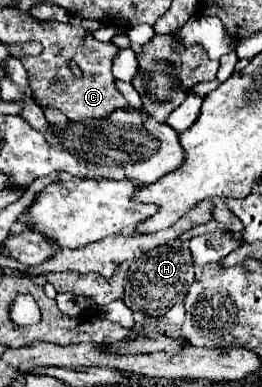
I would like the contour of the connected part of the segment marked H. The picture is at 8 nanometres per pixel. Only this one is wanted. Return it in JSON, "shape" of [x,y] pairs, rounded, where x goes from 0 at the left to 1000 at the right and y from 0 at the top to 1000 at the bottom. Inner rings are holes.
{"shape":[[[679,618],[641,623],[611,633],[603,643],[557,649],[534,669],[504,674],[489,716],[481,716],[473,783],[504,804],[542,804],[542,809],[641,804],[649,793],[710,773],[710,757],[733,731],[740,731],[740,685],[733,685],[718,628],[695,628]]]}

